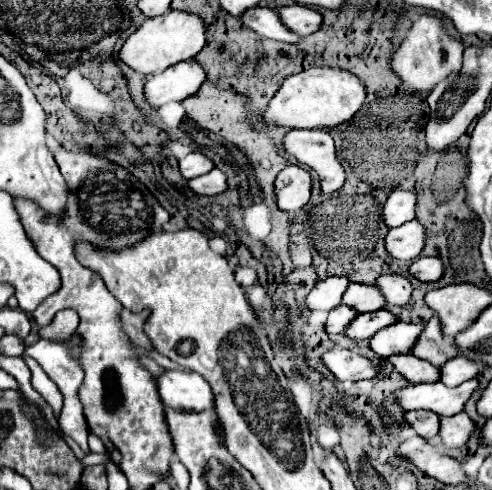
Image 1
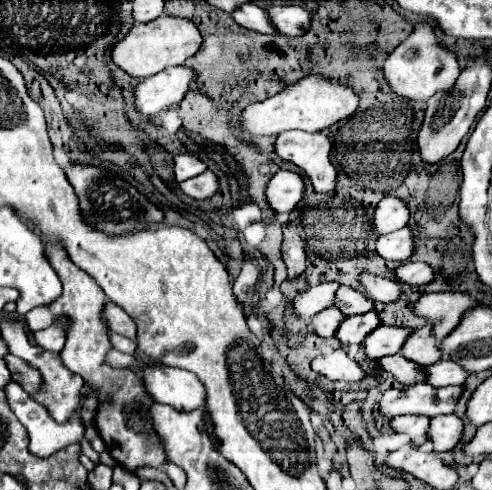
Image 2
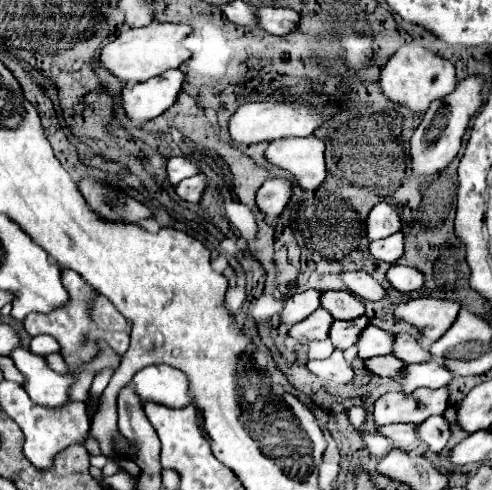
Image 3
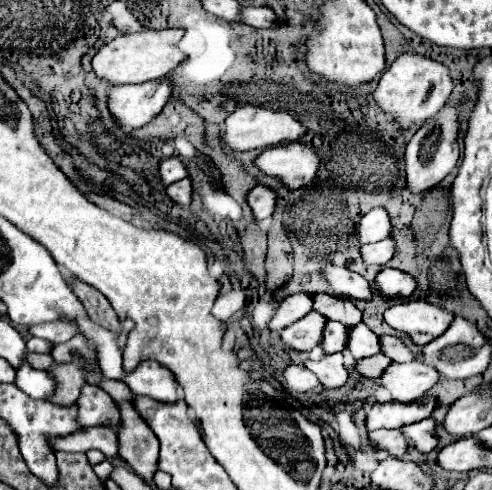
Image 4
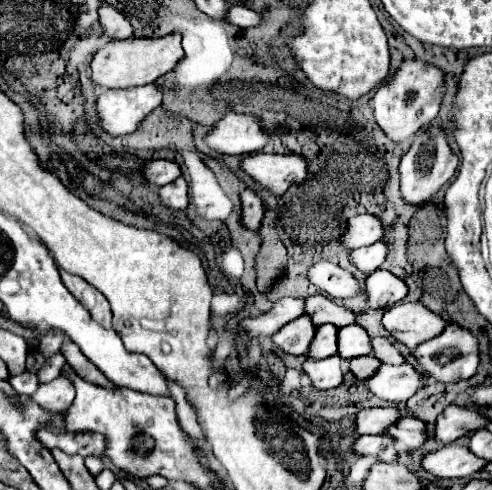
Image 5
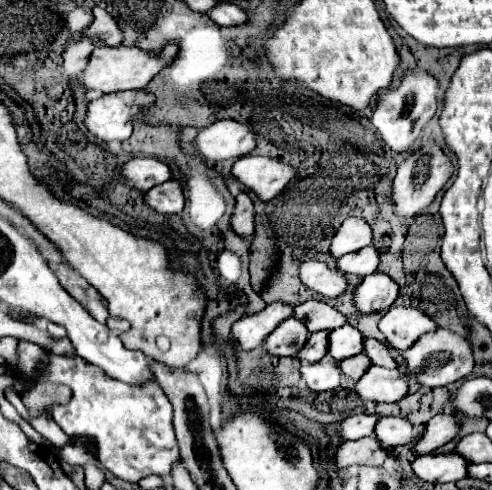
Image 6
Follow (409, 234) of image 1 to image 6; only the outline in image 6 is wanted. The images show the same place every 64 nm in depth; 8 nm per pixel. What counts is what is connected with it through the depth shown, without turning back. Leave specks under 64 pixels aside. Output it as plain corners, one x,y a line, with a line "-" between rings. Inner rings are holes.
376,246
362,248
360,252
352,252
348,256
338,258
338,268
342,272
352,272
356,276
368,276
378,270
380,264
380,250

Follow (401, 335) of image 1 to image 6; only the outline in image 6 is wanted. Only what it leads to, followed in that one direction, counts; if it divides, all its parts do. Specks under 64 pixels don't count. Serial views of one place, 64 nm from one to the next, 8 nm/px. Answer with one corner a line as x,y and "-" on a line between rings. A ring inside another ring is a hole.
344,324
342,328
332,330
328,340
330,340
328,354
338,362
364,352
364,336
358,328
354,328
350,324

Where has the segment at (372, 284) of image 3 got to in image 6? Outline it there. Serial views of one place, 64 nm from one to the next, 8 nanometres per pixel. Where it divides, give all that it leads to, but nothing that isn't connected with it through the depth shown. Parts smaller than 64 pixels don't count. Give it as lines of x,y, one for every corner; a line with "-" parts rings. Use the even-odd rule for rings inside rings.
318,260
304,262
300,266
300,278
308,288
328,298
336,298
348,288
348,278
344,276
344,272
336,272
336,268

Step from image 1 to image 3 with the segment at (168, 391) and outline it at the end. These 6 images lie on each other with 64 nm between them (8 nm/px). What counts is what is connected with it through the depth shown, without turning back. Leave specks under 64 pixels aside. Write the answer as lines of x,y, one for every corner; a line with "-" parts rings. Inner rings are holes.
146,366
144,370
136,372
132,384
136,394
156,404
164,404
170,408
184,408
188,404
194,404
188,376
172,366

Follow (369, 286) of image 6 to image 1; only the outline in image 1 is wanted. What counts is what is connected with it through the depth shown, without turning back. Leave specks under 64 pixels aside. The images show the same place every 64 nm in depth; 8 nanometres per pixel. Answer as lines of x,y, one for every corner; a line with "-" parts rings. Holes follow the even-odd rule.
424,256
414,260
408,272
422,282
436,282
444,274
444,262
440,260
440,256

